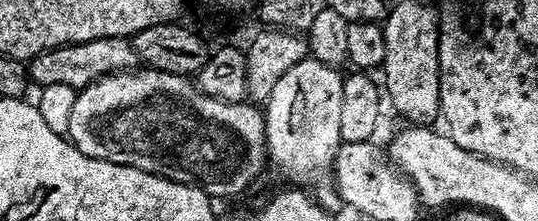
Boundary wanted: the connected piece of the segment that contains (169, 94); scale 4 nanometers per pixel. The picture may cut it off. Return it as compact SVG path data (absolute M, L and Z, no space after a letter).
M149 66L141 70L115 72L78 92L68 133L74 147L97 160L136 166L145 172L178 180L181 184L195 185L203 188L211 198L240 195L268 168L266 118L261 107L204 94L190 76L177 76Z

